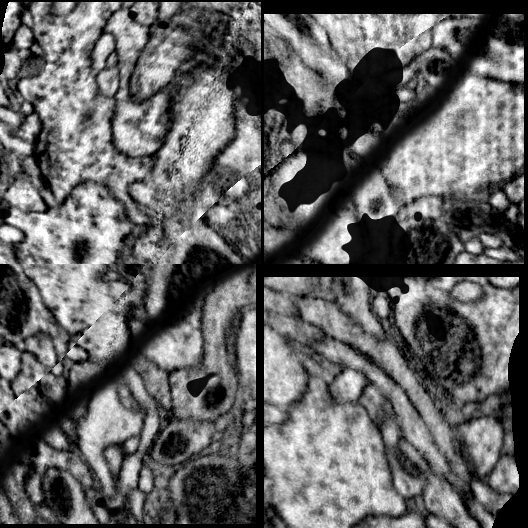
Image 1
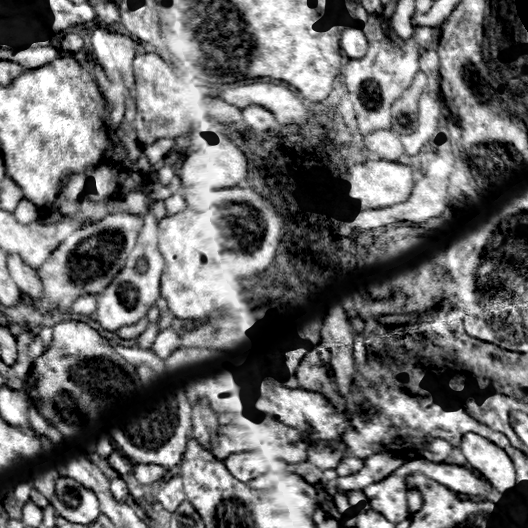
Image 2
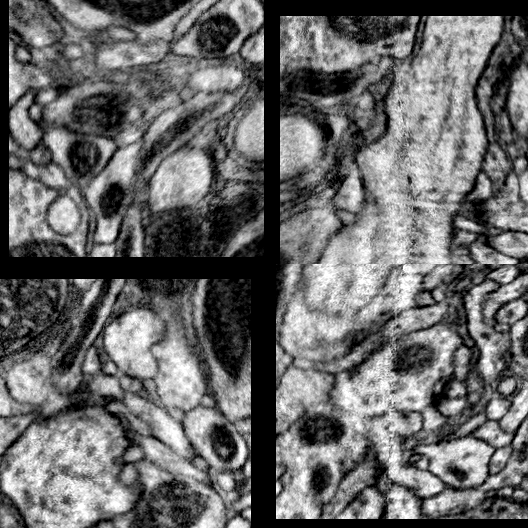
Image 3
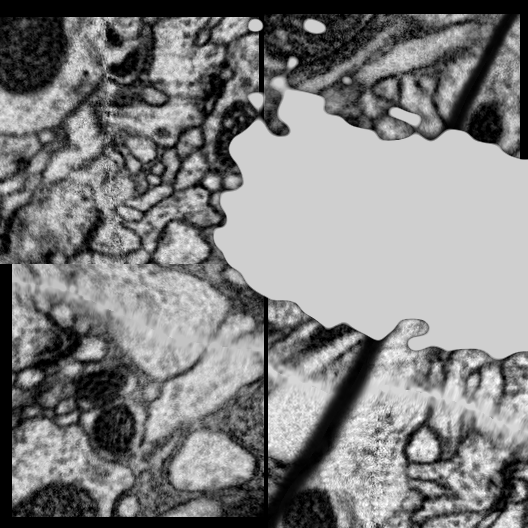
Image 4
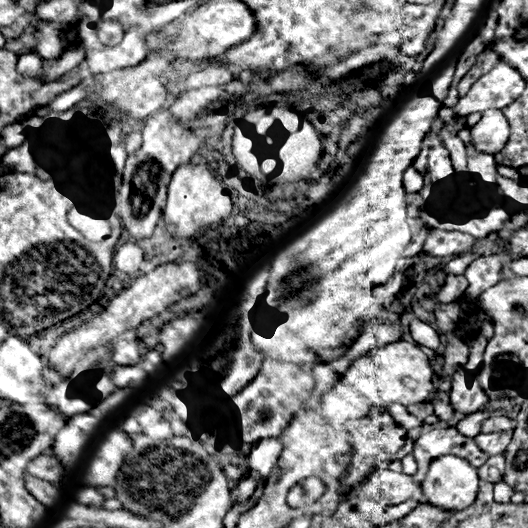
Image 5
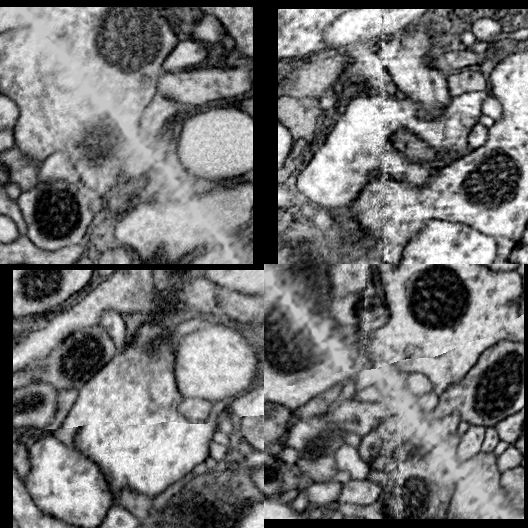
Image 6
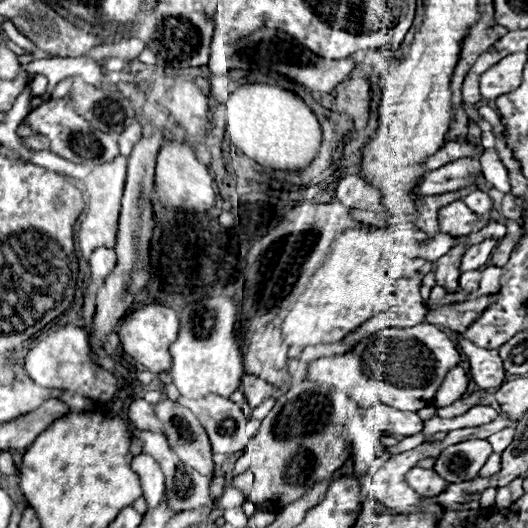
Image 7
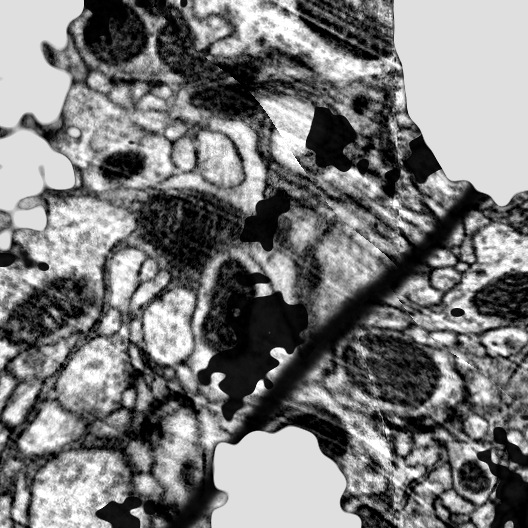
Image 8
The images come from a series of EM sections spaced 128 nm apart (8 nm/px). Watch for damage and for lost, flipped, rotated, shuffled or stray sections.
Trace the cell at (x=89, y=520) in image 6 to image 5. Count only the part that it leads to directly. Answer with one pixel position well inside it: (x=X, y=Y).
(x=48, y=469)

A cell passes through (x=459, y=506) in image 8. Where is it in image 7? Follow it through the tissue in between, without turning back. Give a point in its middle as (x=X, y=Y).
(x=427, y=481)

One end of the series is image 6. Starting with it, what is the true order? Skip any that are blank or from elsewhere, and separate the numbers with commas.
6, 1, 4, 5, 3, 7, 2, 8

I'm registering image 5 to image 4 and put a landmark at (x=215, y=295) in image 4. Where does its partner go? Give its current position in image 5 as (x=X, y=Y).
(x=192, y=42)

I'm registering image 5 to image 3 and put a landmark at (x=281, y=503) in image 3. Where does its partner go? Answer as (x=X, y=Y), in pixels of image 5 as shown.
(x=261, y=501)

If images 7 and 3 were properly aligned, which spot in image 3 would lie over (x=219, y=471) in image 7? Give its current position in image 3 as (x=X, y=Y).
(x=220, y=488)

